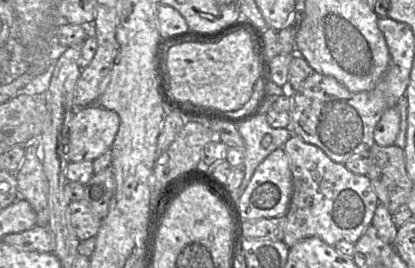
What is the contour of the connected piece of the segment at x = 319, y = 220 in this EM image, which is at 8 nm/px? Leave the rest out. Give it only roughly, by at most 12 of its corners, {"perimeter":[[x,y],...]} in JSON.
{"perimeter":[[297,135],[283,243],[355,243],[379,205],[352,173]]}

